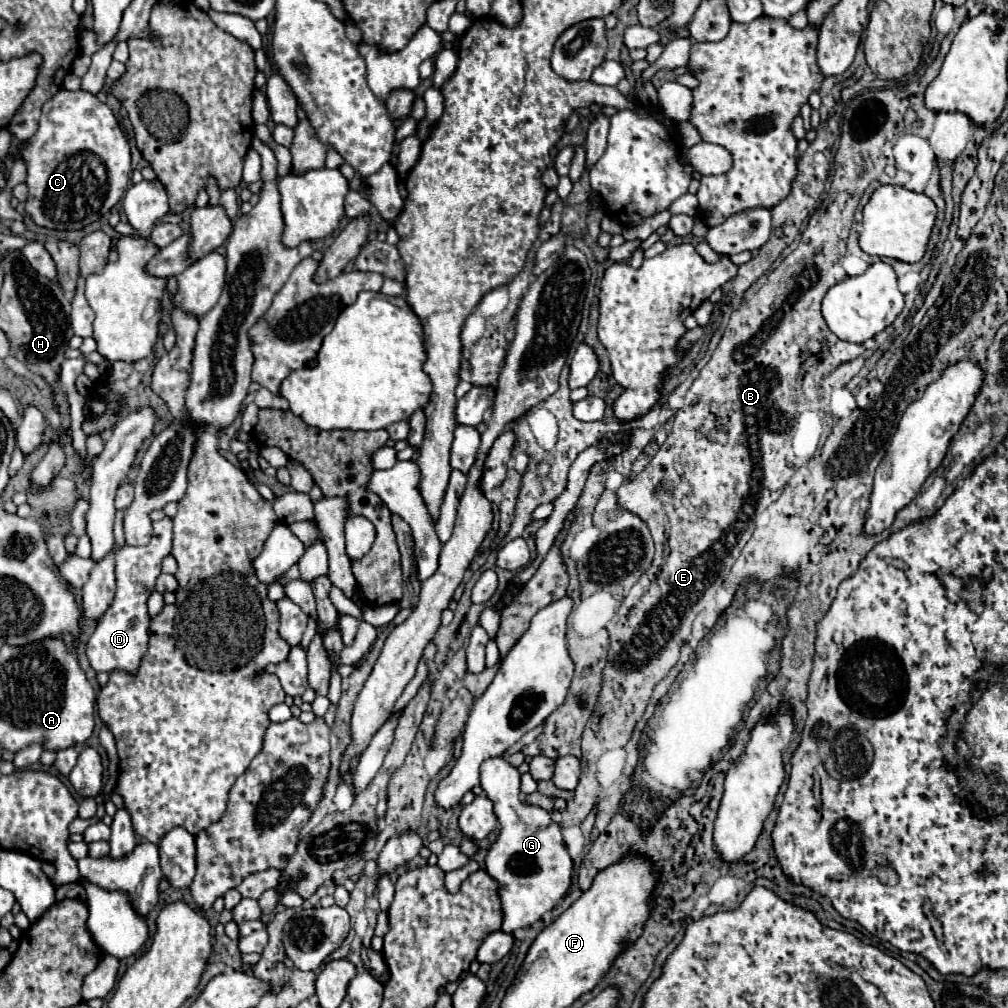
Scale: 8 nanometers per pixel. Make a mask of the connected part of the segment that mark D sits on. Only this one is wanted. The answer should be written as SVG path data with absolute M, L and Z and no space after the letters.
M171 518L153 521L153 536L147 546L139 548L119 548L115 552L115 600L111 608L97 622L93 636L87 642L87 658L95 672L113 672L121 670L131 676L137 674L141 658L147 652L149 644L149 624L151 616L147 612L147 598L155 590L155 582L161 574L161 562L171 554L173 540L173 524Z

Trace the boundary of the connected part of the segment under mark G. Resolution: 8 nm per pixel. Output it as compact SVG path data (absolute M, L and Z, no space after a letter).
M503 756L485 760L481 766L481 788L487 794L487 798L493 802L493 814L499 822L499 834L495 842L491 844L487 856L485 856L485 870L491 878L497 880L497 892L501 900L501 912L503 912L503 932L515 932L519 928L531 926L537 920L543 918L545 912L549 912L569 890L571 886L571 874L573 874L573 860L569 852L565 850L565 842L561 836L561 826L551 818L551 814L539 806L531 806L521 798L519 792L519 772L507 764Z

